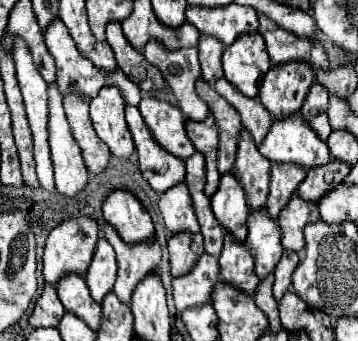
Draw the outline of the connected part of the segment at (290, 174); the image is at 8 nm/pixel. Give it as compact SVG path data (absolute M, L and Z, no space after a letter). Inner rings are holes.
M272 166L270 172L270 194L266 208L272 218L278 216L278 212L288 204L290 196L298 190L298 184L304 180L306 170L300 170L300 166Z

